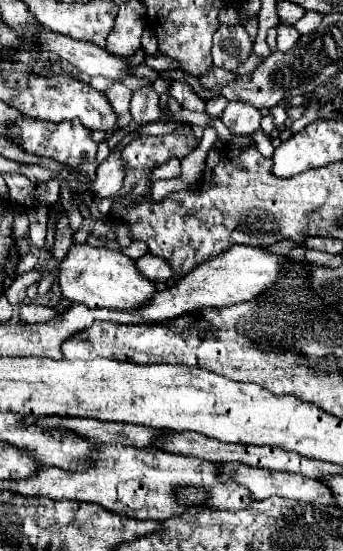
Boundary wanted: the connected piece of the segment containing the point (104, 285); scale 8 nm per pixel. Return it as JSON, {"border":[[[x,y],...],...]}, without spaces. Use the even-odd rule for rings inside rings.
{"border":[[[79,244],[71,246],[59,272],[61,294],[71,300],[85,304],[89,308],[109,308],[109,310],[141,310],[157,292],[157,284],[143,276],[137,268],[137,262],[125,254],[105,248]]]}

